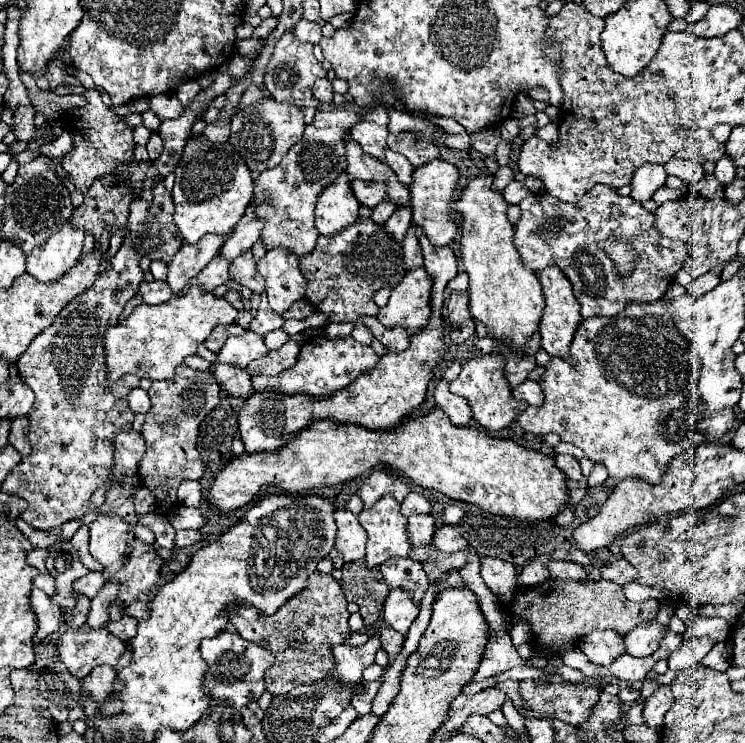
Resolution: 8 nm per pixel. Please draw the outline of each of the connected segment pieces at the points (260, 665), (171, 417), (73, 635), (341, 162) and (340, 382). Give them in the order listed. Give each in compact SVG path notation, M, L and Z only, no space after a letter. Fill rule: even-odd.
M220 632L214 638L206 638L200 644L202 658L208 664L206 676L204 676L204 688L210 694L212 702L222 708L222 718L220 722L234 722L240 720L240 708L250 704L252 700L258 700L264 692L264 670L272 666L274 658L272 652L244 640L238 632Z
M188 366L176 368L174 378L152 382L148 390L152 408L146 414L142 438L146 442L146 454L138 466L142 484L154 492L156 508L168 510L170 504L178 504L176 490L182 480L200 480L204 464L196 448L200 422L218 406L220 388L214 382L212 372L200 372Z
M70 628L58 638L58 656L66 668L76 676L84 678L94 666L110 664L116 666L120 656L126 652L126 642L108 632L108 628Z
M336 106L334 110L318 110L312 124L298 144L294 144L282 162L258 174L254 180L252 206L258 218L264 220L264 230L260 234L266 250L286 248L296 258L310 254L316 246L318 230L314 228L314 208L320 192L332 184L346 170L346 134L352 124L362 118L360 112L348 106Z
M318 336L316 340L308 340L302 346L298 360L292 368L284 370L280 376L272 376L272 378L270 376L254 376L252 386L256 392L276 390L280 394L310 394L310 396L322 398L322 396L328 396L328 394L352 384L352 380L356 380L360 374L370 372L370 368L374 368L378 364L378 360L380 360L380 356L370 346L358 344L352 336L334 338L334 340Z

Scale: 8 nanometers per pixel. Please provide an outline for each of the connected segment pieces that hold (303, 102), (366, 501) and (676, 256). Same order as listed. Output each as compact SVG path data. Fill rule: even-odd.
M286 32L272 52L270 64L268 64L266 74L264 74L264 84L266 84L268 94L276 102L290 102L290 104L298 104L298 106L316 108L318 100L314 100L314 96L312 96L312 84L316 78L324 78L324 76L326 76L326 70L314 58L312 44L300 42L292 32Z
M374 470L364 480L360 488L360 498L362 498L364 508L372 508L372 504L376 504L386 494L392 494L398 502L402 502L408 492L410 492L408 486L402 480L398 480L398 476L388 474L384 470Z
M596 184L576 204L560 202L548 192L528 194L520 202L520 208L522 216L514 226L514 244L524 266L540 272L550 264L558 264L574 286L582 318L618 316L630 302L652 304L660 300L688 256L688 248L682 240L662 238L656 232L652 212L630 196L620 196L616 188L606 184ZM604 240L626 240L634 246L638 258L630 276L618 276L612 260L600 248Z

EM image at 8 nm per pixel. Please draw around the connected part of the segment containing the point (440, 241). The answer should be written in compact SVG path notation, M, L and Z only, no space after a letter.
M432 160L426 166L420 166L414 170L414 182L410 184L410 206L412 206L412 218L418 226L424 228L424 234L428 240L436 246L450 244L458 234L458 222L456 214L452 210L452 204L456 200L456 184L458 184L458 168L446 160Z

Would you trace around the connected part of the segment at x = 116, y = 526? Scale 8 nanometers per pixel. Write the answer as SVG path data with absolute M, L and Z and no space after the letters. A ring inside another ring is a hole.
M126 480L112 486L102 504L102 514L90 524L90 554L104 566L102 574L106 580L118 580L118 584L122 584L122 592L118 592L118 600L114 600L114 604L118 604L120 608L130 606L136 600L138 592L144 594L152 592L160 578L160 566L164 564L164 560L156 554L154 546L142 544L134 538L136 524L136 512L132 504L134 486L136 486L134 480Z

